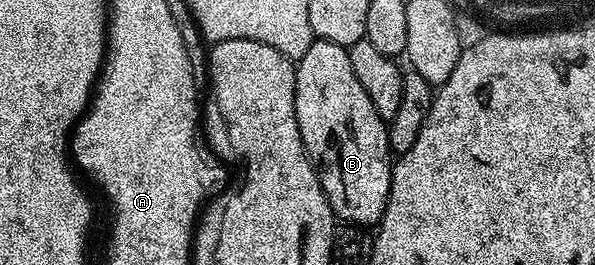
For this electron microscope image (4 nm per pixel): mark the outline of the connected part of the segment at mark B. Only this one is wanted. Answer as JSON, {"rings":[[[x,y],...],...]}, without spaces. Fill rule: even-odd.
{"rings":[[[313,40],[310,51],[306,51],[306,55],[295,62],[295,67],[298,131],[302,135],[308,158],[316,166],[316,173],[320,176],[332,212],[341,222],[352,227],[379,226],[392,186],[394,154],[388,145],[388,126],[378,111],[374,111],[374,103],[370,103],[370,95],[366,95],[362,83],[358,83],[354,67],[350,67],[347,48],[338,43]]]}

